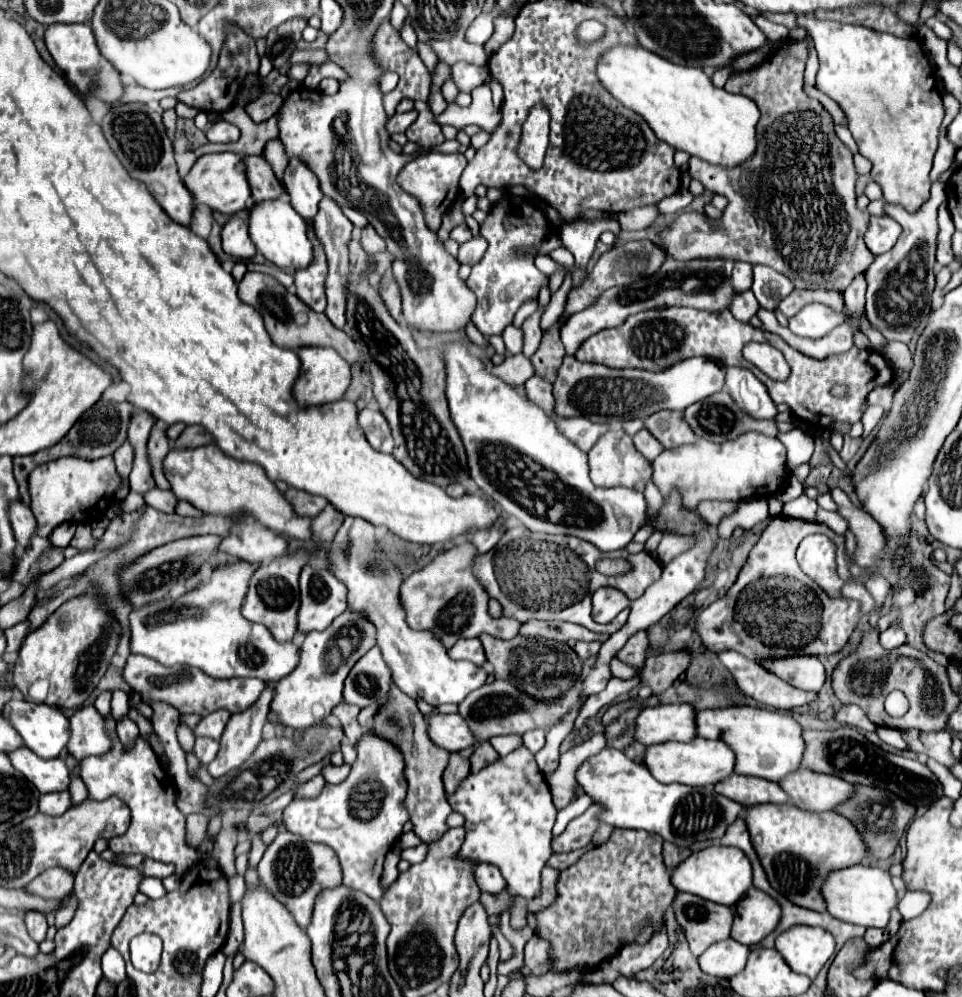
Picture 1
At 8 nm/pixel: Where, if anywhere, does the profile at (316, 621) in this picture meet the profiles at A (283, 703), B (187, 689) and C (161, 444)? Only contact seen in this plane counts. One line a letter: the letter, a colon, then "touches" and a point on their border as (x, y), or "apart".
A: touches (327, 627)
B: apart
C: apart

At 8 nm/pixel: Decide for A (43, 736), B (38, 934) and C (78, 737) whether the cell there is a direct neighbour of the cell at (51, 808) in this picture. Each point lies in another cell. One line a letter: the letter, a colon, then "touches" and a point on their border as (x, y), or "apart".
A: apart
B: apart
C: apart

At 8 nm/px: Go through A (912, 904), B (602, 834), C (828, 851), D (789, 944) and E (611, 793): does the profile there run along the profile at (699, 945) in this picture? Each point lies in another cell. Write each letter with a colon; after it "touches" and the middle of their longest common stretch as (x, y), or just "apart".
A: apart
B: apart
C: apart
D: apart
E: apart

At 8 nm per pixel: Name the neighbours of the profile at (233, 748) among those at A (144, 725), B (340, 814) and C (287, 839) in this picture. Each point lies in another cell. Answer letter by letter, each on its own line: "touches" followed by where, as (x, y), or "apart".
A: apart
B: apart
C: apart

